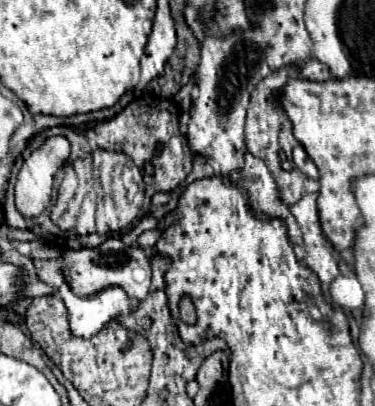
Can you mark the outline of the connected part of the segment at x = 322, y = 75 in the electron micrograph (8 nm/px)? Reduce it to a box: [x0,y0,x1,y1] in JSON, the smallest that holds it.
[301,61,331,81]

